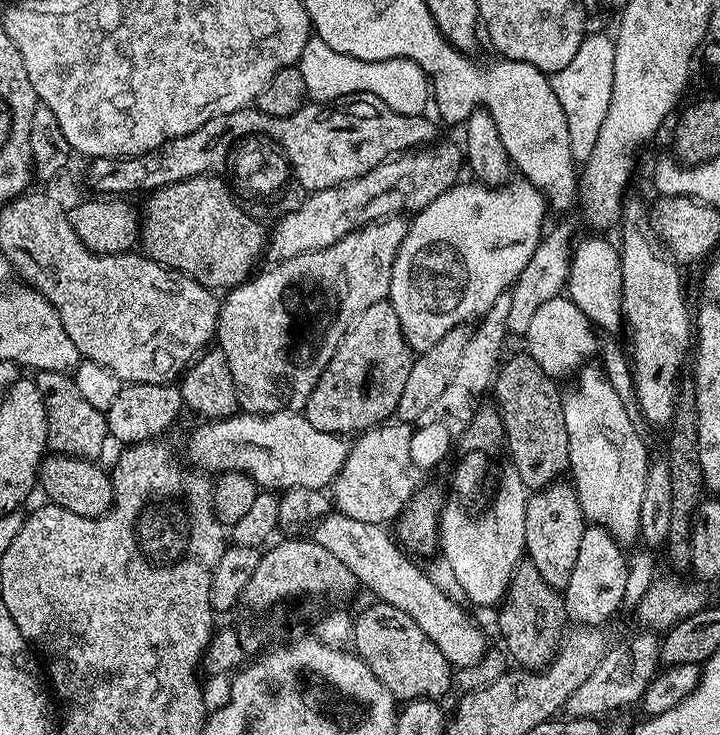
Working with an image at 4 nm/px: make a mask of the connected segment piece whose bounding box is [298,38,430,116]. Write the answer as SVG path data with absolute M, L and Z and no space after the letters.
M309 38L298 61L302 79L306 81L308 100L327 102L337 100L339 96L349 96L355 92L374 94L390 106L398 114L407 116L425 115L424 107L430 104L430 81L412 60L406 58L390 58L378 62L366 62L358 58L350 58L346 54L338 54L338 50L330 50L326 42Z

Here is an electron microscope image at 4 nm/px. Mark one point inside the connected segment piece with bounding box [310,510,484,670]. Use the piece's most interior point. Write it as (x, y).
(366, 549)

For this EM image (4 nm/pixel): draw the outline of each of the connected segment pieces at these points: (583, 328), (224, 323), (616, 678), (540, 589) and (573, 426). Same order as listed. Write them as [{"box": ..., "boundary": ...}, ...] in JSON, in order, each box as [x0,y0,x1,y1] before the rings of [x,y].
[{"box":[524,294,598,378],"boundary":[[[561,294],[541,305],[533,315],[530,329],[524,335],[525,349],[527,355],[534,358],[538,366],[542,366],[544,373],[553,378],[561,378],[568,373],[571,375],[587,361],[584,359],[597,353],[598,341],[595,335],[595,327],[586,316],[574,306],[571,299]]]},{"box":[216,214,409,416],"boundary":[[[400,214],[390,216],[386,220],[378,220],[374,224],[368,224],[365,228],[359,228],[356,232],[346,234],[346,238],[334,242],[334,246],[326,246],[322,250],[314,250],[313,252],[301,252],[300,255],[289,260],[273,263],[268,266],[272,268],[266,269],[265,272],[263,270],[257,271],[244,283],[231,289],[225,295],[228,297],[223,297],[220,305],[220,321],[216,327],[216,340],[230,362],[230,374],[234,374],[234,386],[238,390],[240,406],[245,413],[269,416],[275,412],[300,412],[303,409],[304,405],[308,403],[318,378],[326,370],[330,358],[334,358],[334,350],[338,350],[338,346],[348,332],[349,326],[360,317],[362,310],[374,306],[374,302],[379,300],[388,300],[394,258],[396,257],[396,251],[402,246],[402,242],[406,238],[408,226],[409,221]]]},{"box":[563,633,660,719],"boundary":[[[641,633],[627,644],[620,644],[605,651],[603,660],[594,673],[574,690],[564,704],[563,709],[569,719],[596,718],[608,710],[639,703],[643,699],[645,690],[660,668],[660,640],[655,633]]]},{"box":[498,558,569,670],"boundary":[[[525,558],[513,570],[510,586],[506,590],[498,611],[500,611],[500,636],[504,639],[505,650],[512,655],[512,660],[516,663],[513,665],[524,670],[543,670],[556,656],[566,625],[569,623],[563,595],[557,589],[551,588],[542,578],[542,574],[538,574],[538,568],[532,564],[532,561]]]},{"box":[563,367,650,546],"boundary":[[[588,367],[575,373],[576,385],[563,393],[568,472],[585,521],[605,528],[621,546],[629,546],[640,540],[640,511],[650,455],[624,405],[625,397],[614,390],[599,367]]]}]

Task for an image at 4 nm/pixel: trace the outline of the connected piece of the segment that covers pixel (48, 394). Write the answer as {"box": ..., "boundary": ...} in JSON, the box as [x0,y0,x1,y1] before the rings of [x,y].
{"box":[34,372,110,461],"boundary":[[[36,372],[34,379],[46,402],[49,449],[58,456],[99,461],[99,456],[104,452],[104,443],[110,440],[107,415],[82,398],[75,379],[68,372]]]}

